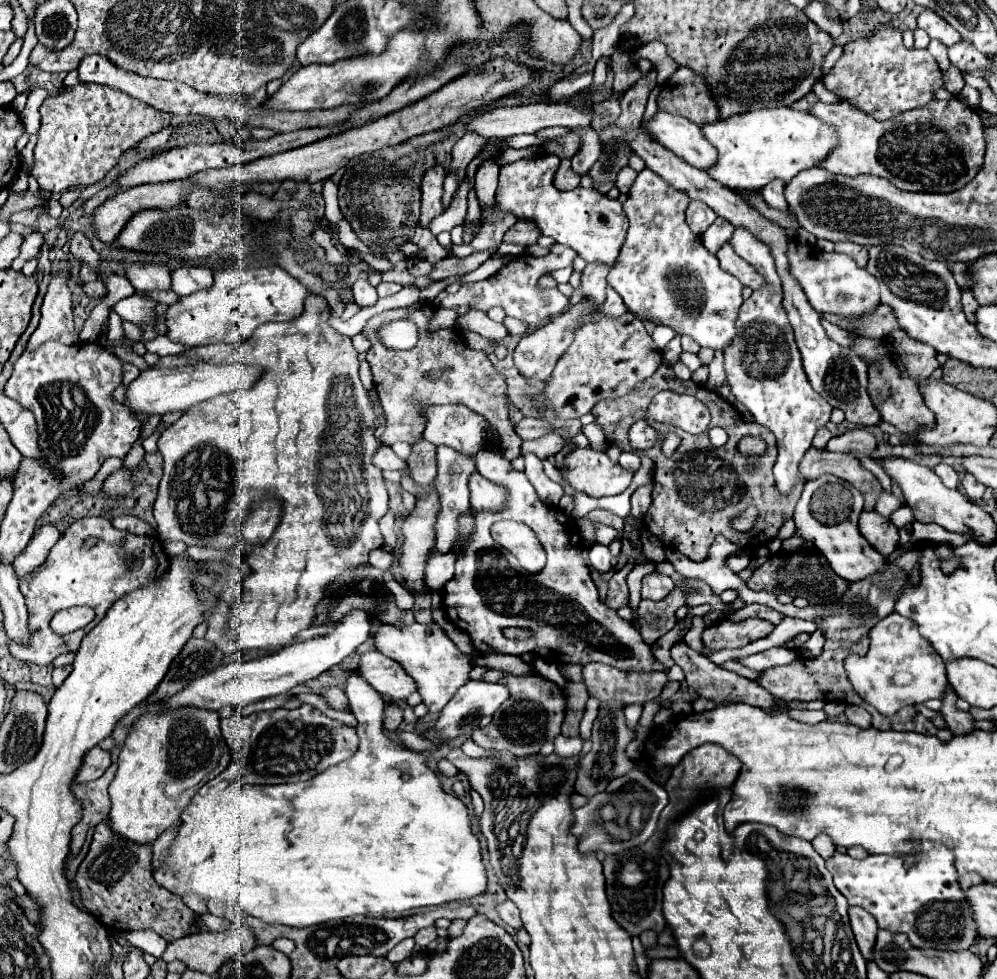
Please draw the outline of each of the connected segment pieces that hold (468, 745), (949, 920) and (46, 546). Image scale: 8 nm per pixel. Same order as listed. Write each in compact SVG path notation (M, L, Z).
M472 740L464 742L462 750L464 750L464 754L470 756L470 758L480 758L480 756L490 756L490 754L492 754L492 750L484 750L484 748L480 748L478 744L474 744Z
M926 840L901 842L897 851L915 855L916 861L906 868L900 856L876 854L854 860L848 854L836 852L826 860L826 868L834 878L834 886L844 894L850 906L860 906L870 912L880 928L906 934L914 948L954 952L974 946L980 934L972 918L972 906L958 885L959 876L951 851L942 844Z
M46 524L38 528L38 532L32 536L26 550L12 564L18 580L24 580L28 574L36 572L46 562L50 548L60 540L60 536L62 534L54 524Z

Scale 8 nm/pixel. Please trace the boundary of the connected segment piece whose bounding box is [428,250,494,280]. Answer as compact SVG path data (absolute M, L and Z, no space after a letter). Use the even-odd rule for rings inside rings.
M494 250L474 252L474 254L466 256L466 258L448 256L448 258L444 258L444 260L434 264L434 268L428 274L428 278L430 280L446 280L446 278L452 278L452 276L464 276L464 274L476 270L480 264L484 264L492 254L494 254Z

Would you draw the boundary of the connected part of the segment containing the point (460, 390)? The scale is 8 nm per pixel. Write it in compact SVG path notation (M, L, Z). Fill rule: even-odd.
M414 304L408 308L388 310L370 318L364 328L364 334L372 338L372 348L368 350L366 360L370 362L374 384L386 412L386 428L380 436L380 442L392 446L394 442L408 442L416 440L416 434L422 434L426 422L422 410L434 404L464 404L474 412L482 414L492 428L498 430L502 436L502 454L508 460L522 456L522 440L514 432L514 424L510 420L510 398L508 398L508 384L506 378L494 370L492 362L484 352L472 350L462 342L462 334L458 328L446 328L440 332L428 332L424 324L434 316L428 306ZM406 318L418 326L418 344L412 350L388 350L378 340L378 328L390 324L392 320Z

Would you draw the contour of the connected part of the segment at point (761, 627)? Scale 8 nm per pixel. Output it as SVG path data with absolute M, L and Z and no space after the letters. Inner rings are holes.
M726 618L712 624L702 632L702 642L710 650L724 650L724 648L742 648L758 638L768 636L774 630L774 624L762 618L748 618L744 622L730 622Z

